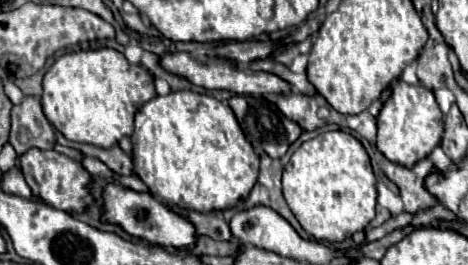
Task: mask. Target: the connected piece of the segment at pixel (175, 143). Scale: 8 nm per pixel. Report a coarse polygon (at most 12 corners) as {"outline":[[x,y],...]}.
{"outline":[[180,90],[135,114],[133,172],[186,210],[234,208],[260,158],[232,108]]}

